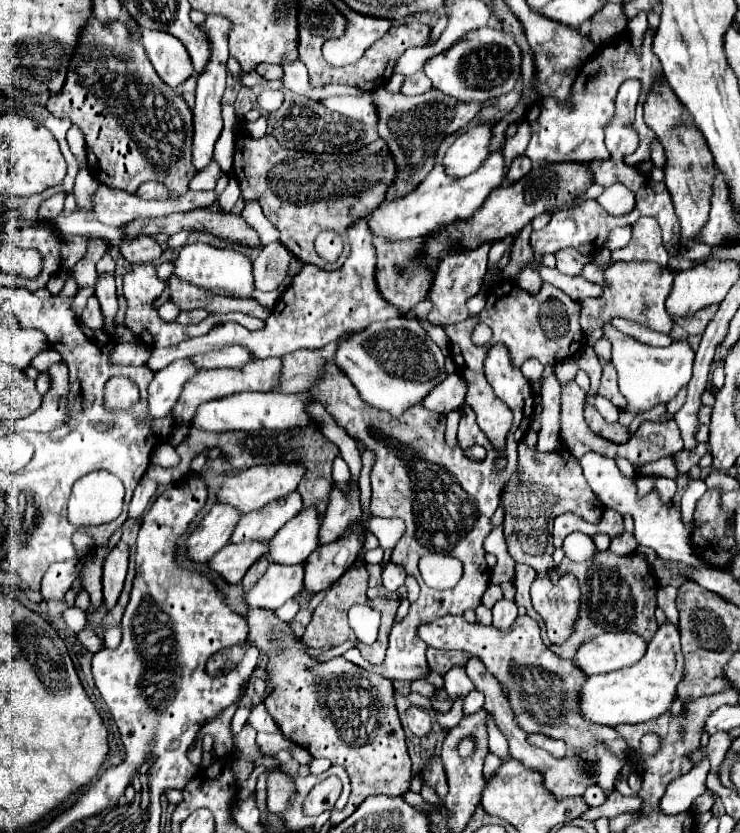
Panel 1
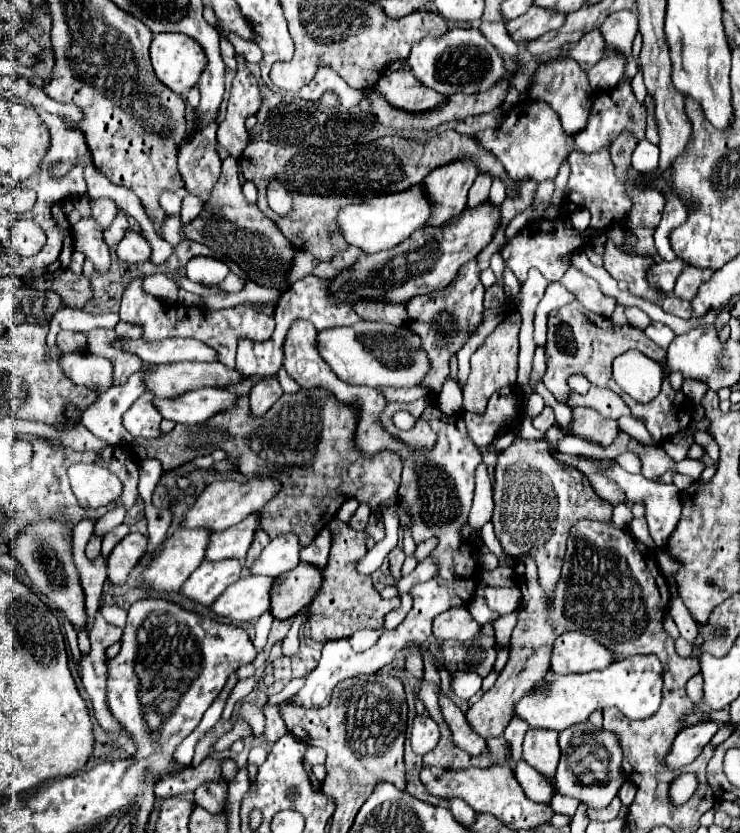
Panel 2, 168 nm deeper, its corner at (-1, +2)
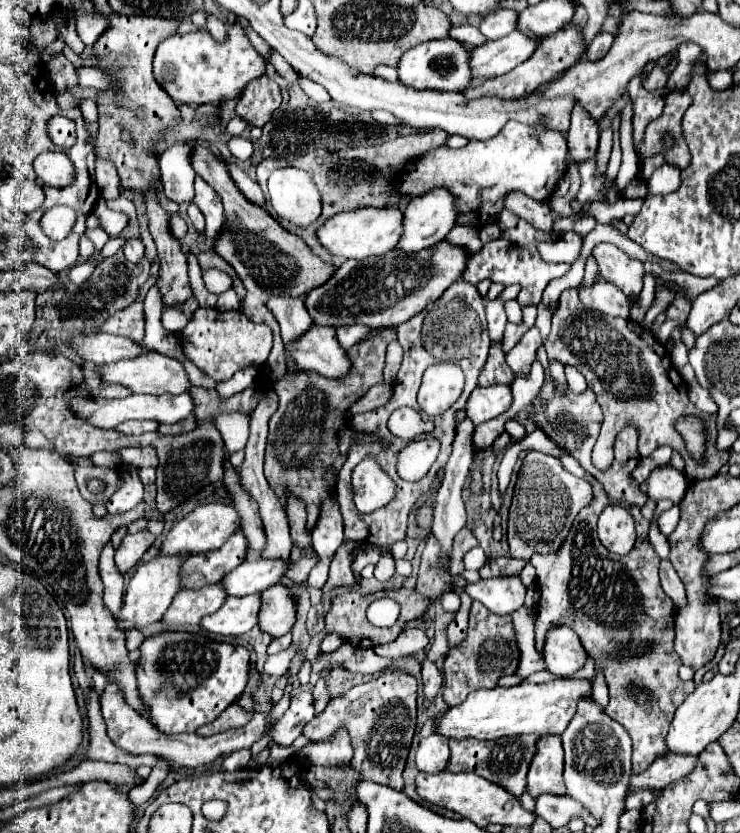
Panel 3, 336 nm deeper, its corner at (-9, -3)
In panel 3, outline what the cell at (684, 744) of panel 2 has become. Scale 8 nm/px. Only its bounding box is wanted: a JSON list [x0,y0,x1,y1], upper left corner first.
[628,754,698,794]

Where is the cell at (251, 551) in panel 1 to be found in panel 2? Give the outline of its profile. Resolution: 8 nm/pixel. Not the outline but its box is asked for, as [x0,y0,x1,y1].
[182,559,242,605]

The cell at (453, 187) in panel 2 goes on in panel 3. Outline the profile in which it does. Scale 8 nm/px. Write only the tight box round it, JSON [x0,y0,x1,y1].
[396,190,456,252]

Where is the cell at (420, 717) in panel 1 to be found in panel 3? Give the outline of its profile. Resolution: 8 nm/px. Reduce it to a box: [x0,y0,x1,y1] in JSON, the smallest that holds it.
[416,734,450,774]

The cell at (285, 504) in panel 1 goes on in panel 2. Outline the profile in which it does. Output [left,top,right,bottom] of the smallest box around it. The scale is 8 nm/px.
[206,513,260,561]

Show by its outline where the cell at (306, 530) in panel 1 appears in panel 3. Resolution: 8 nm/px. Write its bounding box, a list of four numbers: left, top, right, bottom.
[222,558,290,598]

